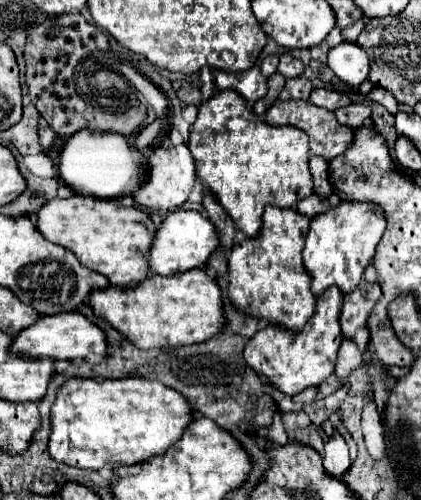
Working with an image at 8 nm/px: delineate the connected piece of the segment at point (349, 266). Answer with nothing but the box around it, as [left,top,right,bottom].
[303,200,385,294]

